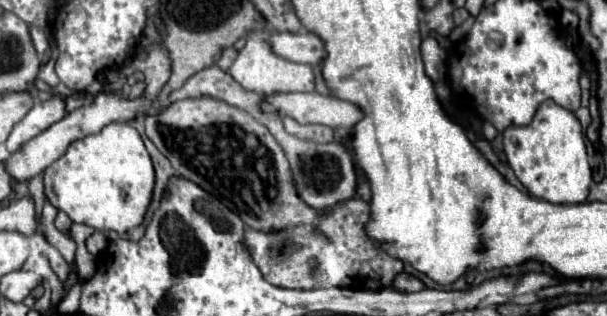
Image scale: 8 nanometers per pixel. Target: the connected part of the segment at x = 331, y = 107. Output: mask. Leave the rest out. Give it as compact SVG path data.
M319 92L307 94L273 94L261 102L265 112L279 112L291 116L301 124L323 124L329 128L351 130L361 118L361 108L337 96L323 96Z

